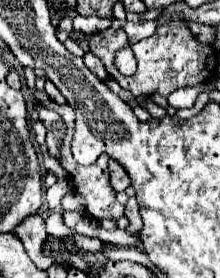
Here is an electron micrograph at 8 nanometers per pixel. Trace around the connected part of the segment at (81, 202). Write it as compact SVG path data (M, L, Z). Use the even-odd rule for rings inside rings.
M70 191L64 195L61 206L64 211L85 211L86 201L76 191Z

